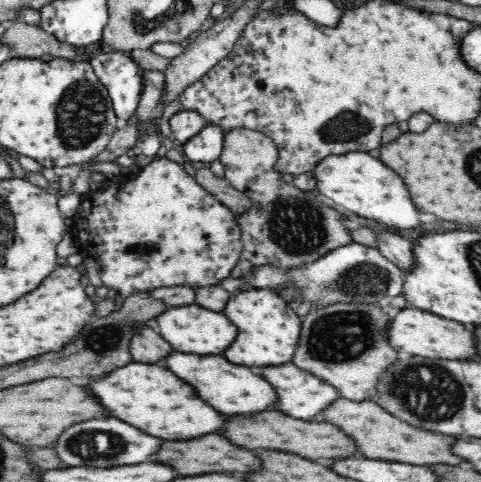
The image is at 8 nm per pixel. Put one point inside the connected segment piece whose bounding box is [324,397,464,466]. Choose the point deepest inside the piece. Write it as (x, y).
(380, 434)

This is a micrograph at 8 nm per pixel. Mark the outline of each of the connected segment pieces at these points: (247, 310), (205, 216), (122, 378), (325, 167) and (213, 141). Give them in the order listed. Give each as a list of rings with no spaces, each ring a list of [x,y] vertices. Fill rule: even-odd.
[[[252,288],[248,291],[234,292],[226,306],[228,306],[226,308],[228,316],[232,316],[232,320],[240,328],[236,344],[232,344],[232,350],[224,352],[228,360],[232,360],[234,364],[260,366],[260,368],[292,363],[303,322],[294,311],[294,305],[281,299],[273,290]]]
[[[165,156],[154,158],[135,178],[119,174],[115,179],[108,180],[104,186],[98,187],[94,192],[89,192],[83,196],[78,210],[78,213],[73,217],[72,236],[78,240],[80,251],[86,252],[98,262],[103,284],[109,289],[114,289],[118,292],[122,301],[125,296],[140,289],[155,289],[170,285],[192,285],[192,287],[200,288],[219,284],[222,278],[229,276],[242,250],[241,232],[237,227],[233,212],[230,212],[228,208],[218,203],[214,196],[208,194],[205,188],[202,188],[195,181],[194,176],[191,176],[182,169],[182,165],[177,162],[176,158],[174,160],[168,159]]]
[[[134,362],[118,368],[108,378],[94,382],[92,390],[100,396],[112,416],[128,420],[130,424],[136,424],[136,428],[166,440],[194,440],[226,428],[228,424],[228,416],[216,412],[214,406],[202,400],[192,384],[180,380],[172,370],[156,364],[150,366]]]
[[[350,152],[342,156],[328,156],[314,168],[312,174],[320,194],[330,196],[334,204],[344,206],[364,218],[376,220],[380,224],[398,228],[398,230],[418,230],[422,224],[420,212],[412,200],[408,184],[402,176],[388,168],[376,153]]]
[[[207,123],[202,131],[183,143],[185,156],[194,165],[207,165],[218,160],[224,148],[225,130],[222,126]]]

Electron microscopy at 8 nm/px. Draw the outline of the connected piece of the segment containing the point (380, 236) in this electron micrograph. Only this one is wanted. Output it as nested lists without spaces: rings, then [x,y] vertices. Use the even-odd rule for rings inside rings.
[[[375,232],[378,250],[390,262],[393,262],[404,273],[414,272],[418,268],[418,259],[414,253],[414,241],[394,232]]]

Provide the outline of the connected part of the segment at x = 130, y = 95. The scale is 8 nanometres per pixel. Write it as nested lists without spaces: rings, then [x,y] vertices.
[[[113,51],[90,59],[94,73],[108,87],[116,116],[125,123],[136,114],[144,95],[148,70],[127,51]]]

